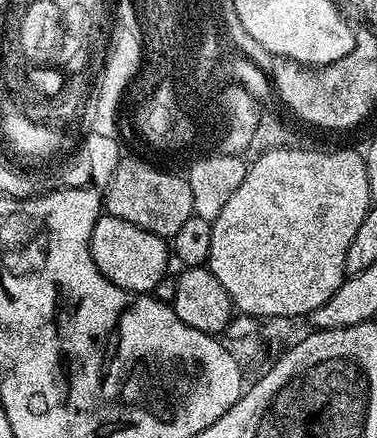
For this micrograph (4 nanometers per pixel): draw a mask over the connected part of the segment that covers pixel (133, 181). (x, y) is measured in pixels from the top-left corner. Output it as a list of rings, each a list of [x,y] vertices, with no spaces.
[[[124,155],[120,159],[117,170],[113,170],[113,178],[109,178],[106,188],[102,189],[103,207],[106,215],[125,218],[125,222],[133,222],[133,226],[141,226],[141,230],[149,230],[164,238],[174,238],[181,225],[193,215],[193,190],[189,190],[186,175],[166,172],[163,168],[154,168],[147,160],[138,160],[135,156]]]

